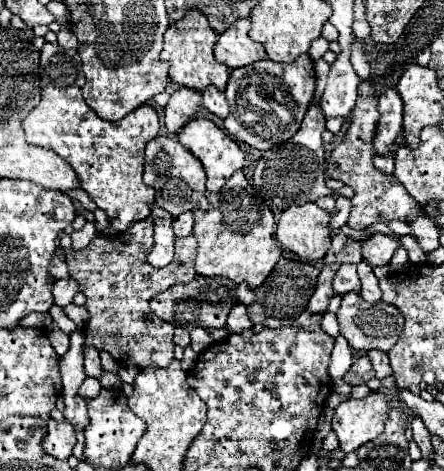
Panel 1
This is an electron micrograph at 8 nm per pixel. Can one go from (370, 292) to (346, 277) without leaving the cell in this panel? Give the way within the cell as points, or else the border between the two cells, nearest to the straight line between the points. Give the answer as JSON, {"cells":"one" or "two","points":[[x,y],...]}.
{"cells":"two","points":[[357,264],[359,282],[361,282],[361,291],[359,293]]}

